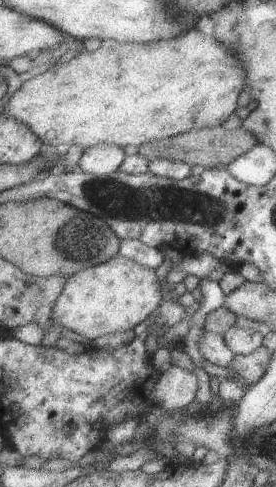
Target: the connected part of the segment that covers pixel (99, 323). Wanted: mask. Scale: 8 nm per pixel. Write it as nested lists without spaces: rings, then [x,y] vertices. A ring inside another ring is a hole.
[[[122,255],[106,263],[80,270],[68,278],[64,293],[56,301],[53,319],[89,340],[134,329],[160,303],[162,295],[154,269],[148,269]]]

